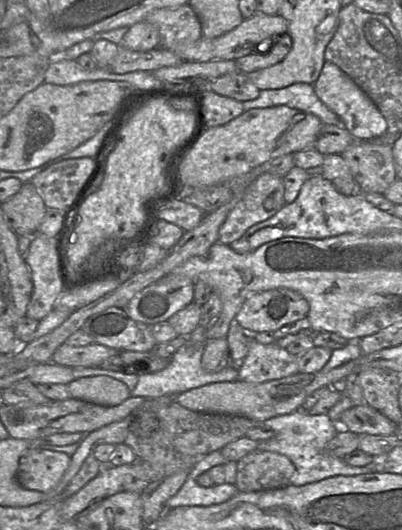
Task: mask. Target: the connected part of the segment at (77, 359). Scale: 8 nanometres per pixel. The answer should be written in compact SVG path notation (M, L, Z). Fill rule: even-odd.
M63 343L52 355L51 362L71 368L99 367L102 362L119 351L97 343L80 347Z

